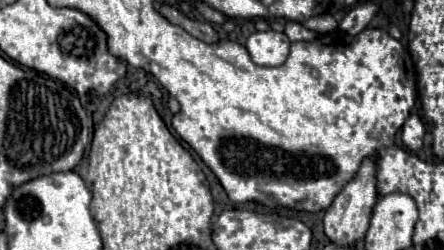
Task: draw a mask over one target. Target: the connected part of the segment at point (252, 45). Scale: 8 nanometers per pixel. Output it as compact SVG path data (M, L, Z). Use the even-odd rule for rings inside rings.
M256 31L248 37L246 49L256 65L282 65L290 51L290 41L284 33L276 31Z

